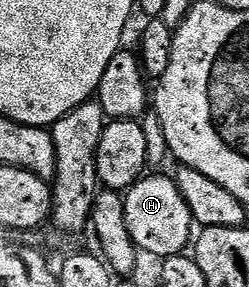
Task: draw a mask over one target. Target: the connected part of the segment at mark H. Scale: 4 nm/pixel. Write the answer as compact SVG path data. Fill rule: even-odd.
M143 176L131 189L125 190L124 215L127 219L128 234L134 240L137 250L143 254L151 253L158 257L157 259L185 254L196 233L194 215L173 176L150 176Z

